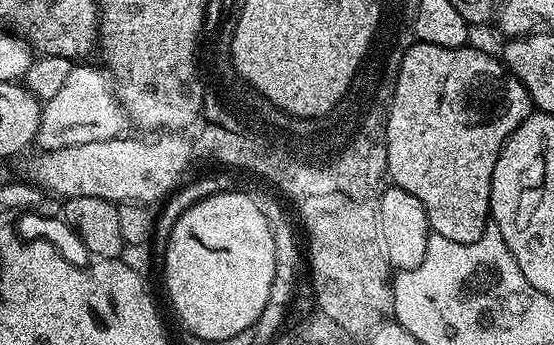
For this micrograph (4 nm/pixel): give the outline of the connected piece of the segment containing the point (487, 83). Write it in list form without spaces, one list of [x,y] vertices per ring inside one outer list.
[[[417,41],[405,51],[402,56],[400,71],[397,73],[396,90],[393,92],[392,105],[388,114],[388,135],[386,136],[386,160],[388,161],[388,178],[395,185],[418,196],[422,208],[426,208],[426,216],[432,234],[446,236],[446,240],[454,240],[458,244],[470,244],[478,240],[484,234],[484,227],[490,222],[490,184],[494,176],[494,164],[498,164],[500,149],[504,146],[504,141],[510,137],[526,120],[529,114],[533,113],[534,107],[532,98],[528,95],[528,90],[518,76],[514,76],[508,71],[499,57],[487,54],[484,50],[475,50],[475,45],[469,44],[458,48],[438,48],[438,44],[426,44]]]

